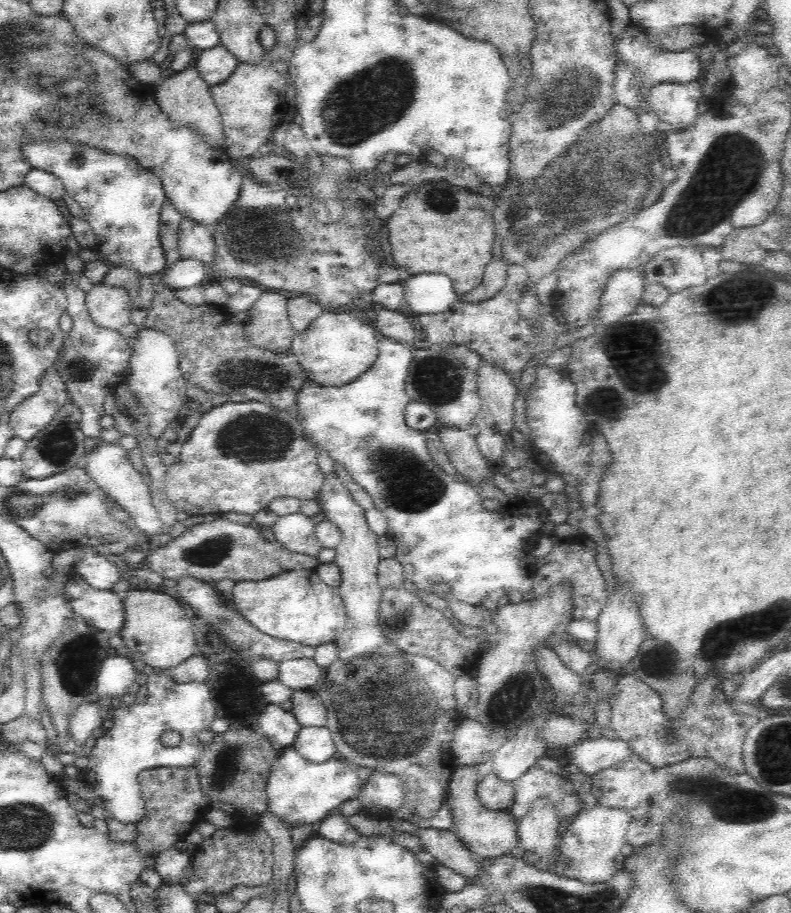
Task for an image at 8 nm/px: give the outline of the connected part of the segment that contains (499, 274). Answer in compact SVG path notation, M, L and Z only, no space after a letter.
M493 258L486 265L482 282L464 296L459 295L459 299L466 300L468 303L477 303L496 296L502 290L511 267L512 265L506 259L496 260Z

